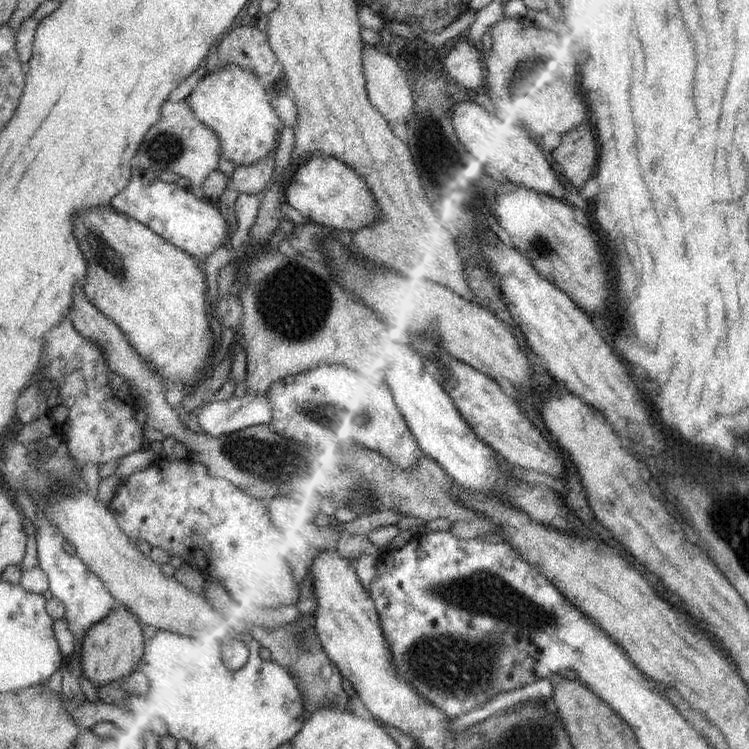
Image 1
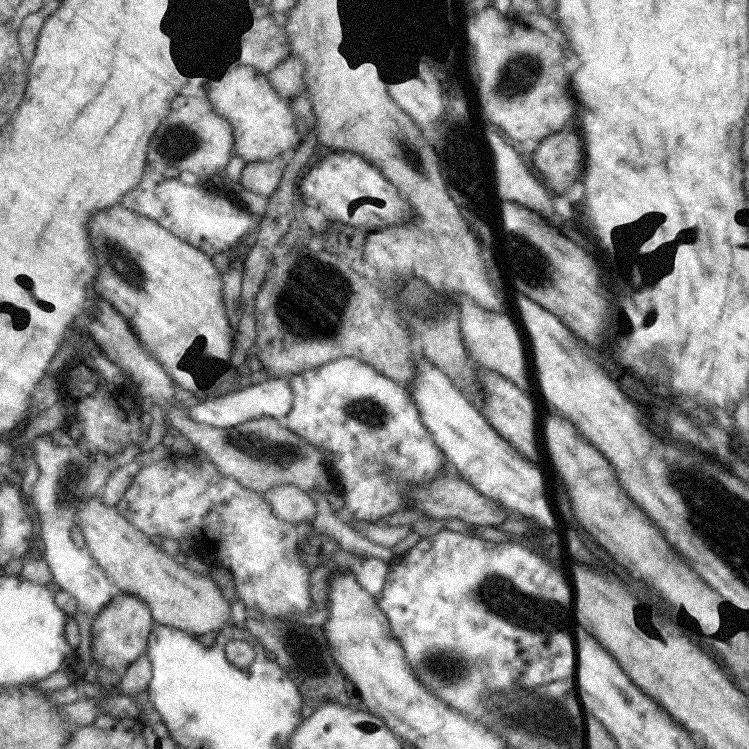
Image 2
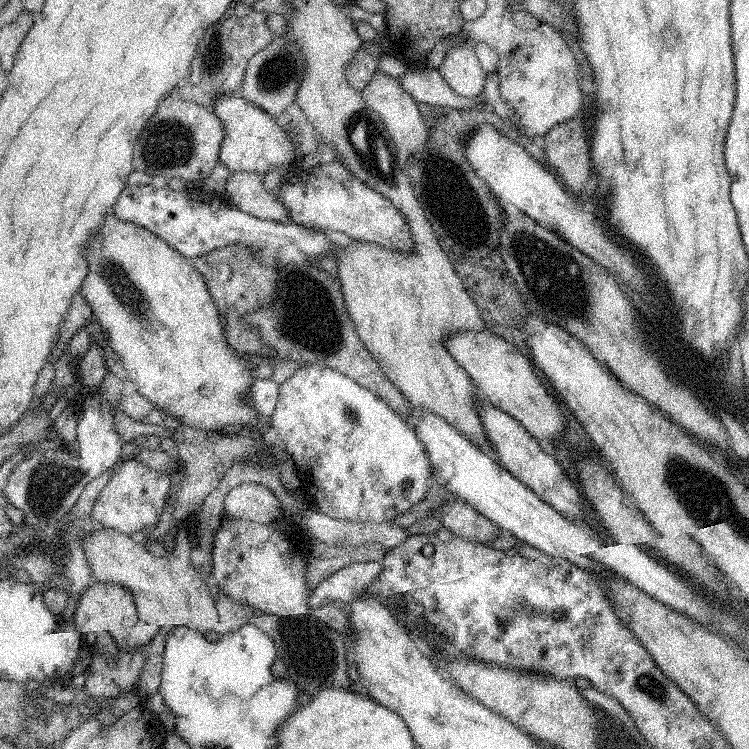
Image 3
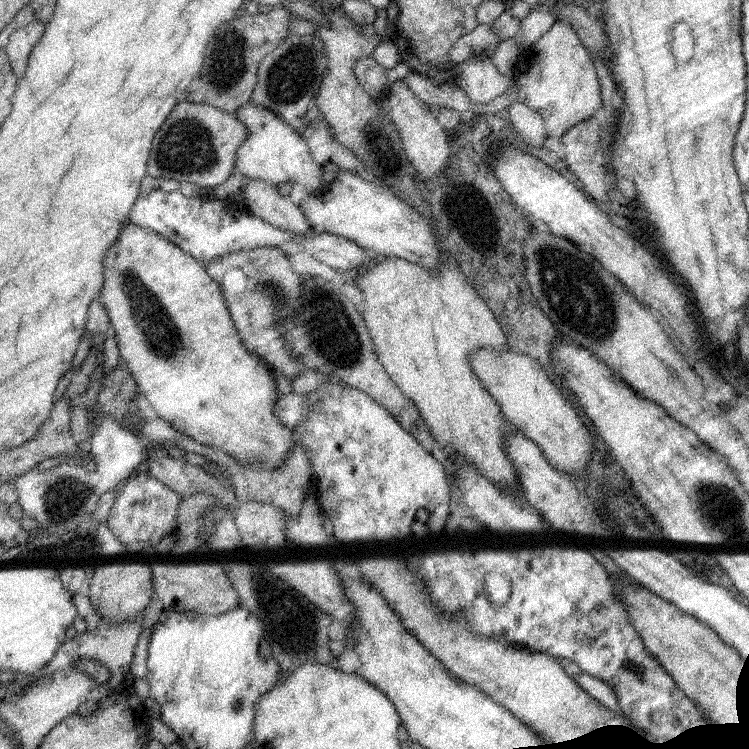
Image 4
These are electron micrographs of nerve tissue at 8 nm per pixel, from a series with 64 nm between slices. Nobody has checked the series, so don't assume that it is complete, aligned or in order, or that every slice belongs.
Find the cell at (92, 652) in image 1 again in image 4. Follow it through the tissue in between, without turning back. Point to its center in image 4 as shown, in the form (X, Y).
(123, 586)

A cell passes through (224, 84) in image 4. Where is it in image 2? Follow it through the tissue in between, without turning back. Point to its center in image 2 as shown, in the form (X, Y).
(260, 43)

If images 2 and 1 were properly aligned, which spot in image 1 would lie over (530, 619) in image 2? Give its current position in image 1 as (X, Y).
(522, 615)

